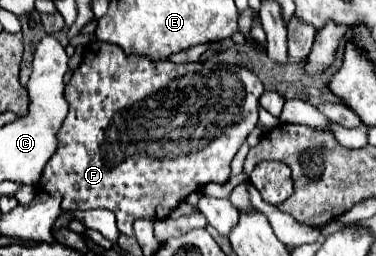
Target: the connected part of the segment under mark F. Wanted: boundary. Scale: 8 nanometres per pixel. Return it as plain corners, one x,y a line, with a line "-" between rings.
94,41
94,43
86,45
82,63
74,71
72,79
66,85
66,101
70,103
70,111
68,111
68,115
66,115
66,119
64,119
60,131
58,131
60,145
58,145
52,161
48,161
46,171
44,171
38,187
48,189
50,193
60,191
64,195
64,201
62,201
64,211
86,211
86,209
110,209
110,211
114,211
120,233
130,237
132,235
132,223
138,217
164,219
180,203
180,199
184,201
192,191
202,189
210,181
214,181
214,183
226,183
228,181
232,157
236,155
236,151
240,149
240,145
248,137
248,133
258,125
258,107
260,107
258,99
260,99
262,93
264,93
262,81
250,69
244,69
240,65
210,63
210,61
176,65
168,59
152,61
146,55
126,55
116,45
110,45
110,43
104,43
104,41

